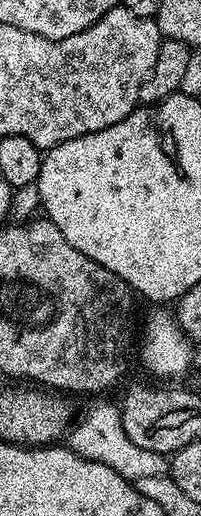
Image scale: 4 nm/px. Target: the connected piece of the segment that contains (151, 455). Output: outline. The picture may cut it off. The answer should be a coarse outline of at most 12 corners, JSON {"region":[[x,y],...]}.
{"region":[[100,402],[67,445],[129,482],[165,476],[169,459],[138,448],[119,405]]}

